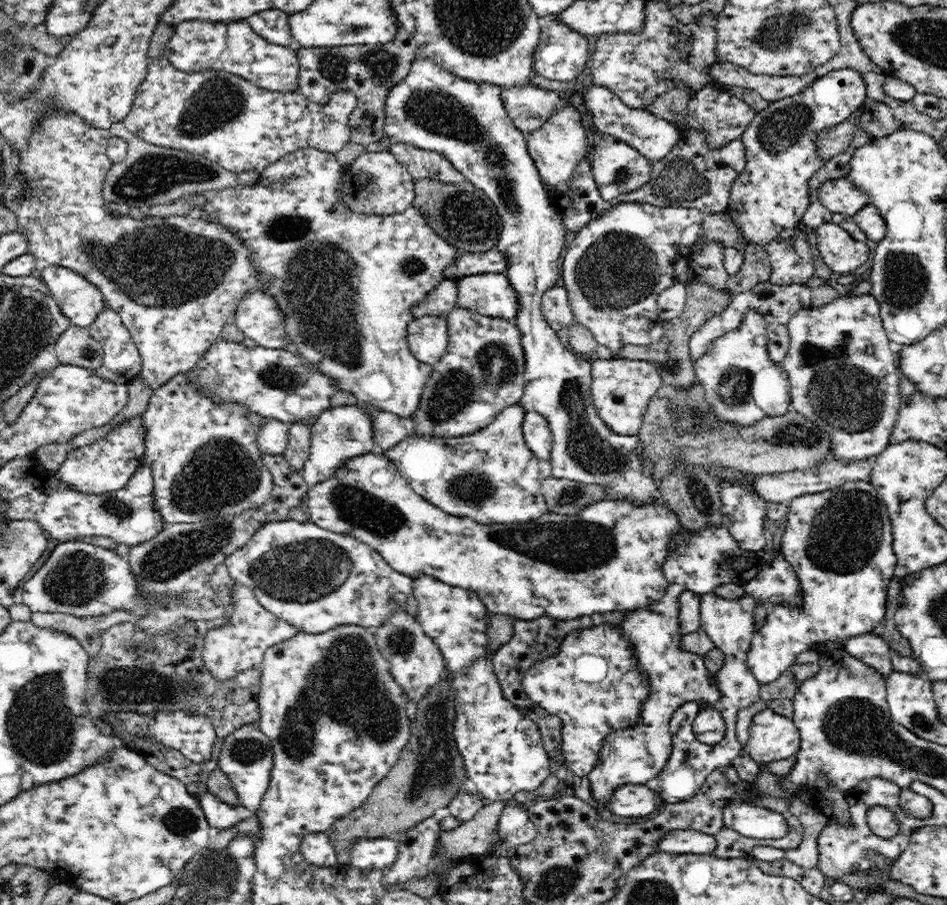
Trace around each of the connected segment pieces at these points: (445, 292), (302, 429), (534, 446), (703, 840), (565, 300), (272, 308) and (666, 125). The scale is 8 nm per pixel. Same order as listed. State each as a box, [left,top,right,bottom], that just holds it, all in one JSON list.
[[412,278,458,320],[283,422,311,473],[524,411,552,460],[656,831,716,855],[541,284,575,333],[232,290,287,348],[579,85,681,162]]

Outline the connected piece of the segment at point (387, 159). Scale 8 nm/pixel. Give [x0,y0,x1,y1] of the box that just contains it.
[338,151,415,215]

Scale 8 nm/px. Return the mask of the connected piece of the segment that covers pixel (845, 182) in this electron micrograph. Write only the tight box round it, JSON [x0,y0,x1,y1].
[817,178,870,216]

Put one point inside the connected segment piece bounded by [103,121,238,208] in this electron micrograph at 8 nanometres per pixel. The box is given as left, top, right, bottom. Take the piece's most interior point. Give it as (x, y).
(149, 175)

